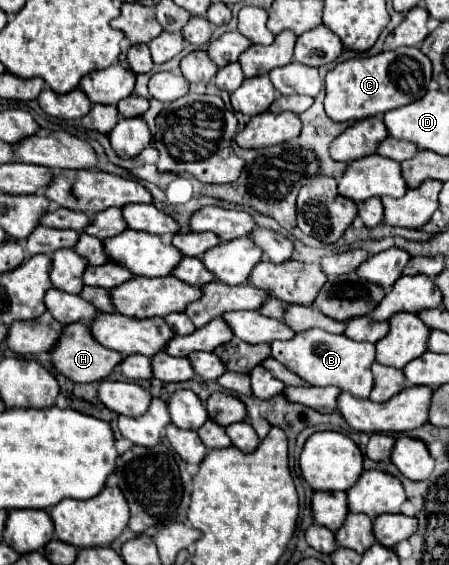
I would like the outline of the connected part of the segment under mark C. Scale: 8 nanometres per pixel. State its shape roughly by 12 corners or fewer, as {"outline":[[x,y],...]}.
{"outline":[[419,47],[339,63],[325,111],[357,121],[419,101],[431,61]]}

